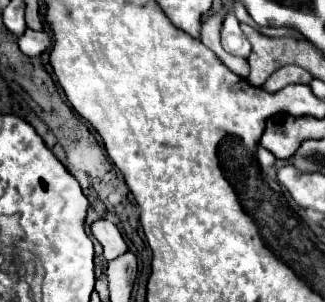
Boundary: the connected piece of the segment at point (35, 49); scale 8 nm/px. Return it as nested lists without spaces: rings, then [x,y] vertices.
[[[25,30],[21,36],[19,36],[19,50],[25,54],[25,56],[41,56],[51,44],[51,38],[47,32],[39,30]]]

